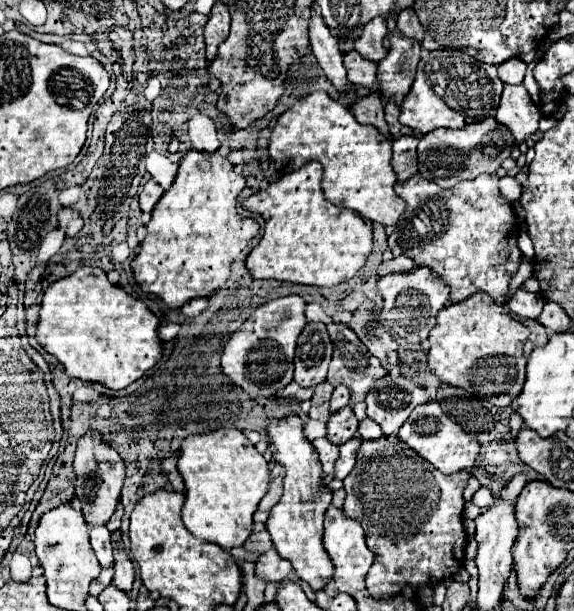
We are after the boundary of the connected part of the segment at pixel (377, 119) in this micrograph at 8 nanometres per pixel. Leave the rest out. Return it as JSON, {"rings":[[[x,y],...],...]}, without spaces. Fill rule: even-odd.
{"rings":[[[373,91],[371,95],[357,99],[357,105],[351,107],[351,113],[357,117],[359,123],[363,125],[373,125],[377,127],[383,135],[389,135],[389,127],[383,119],[383,99],[377,91]]]}

